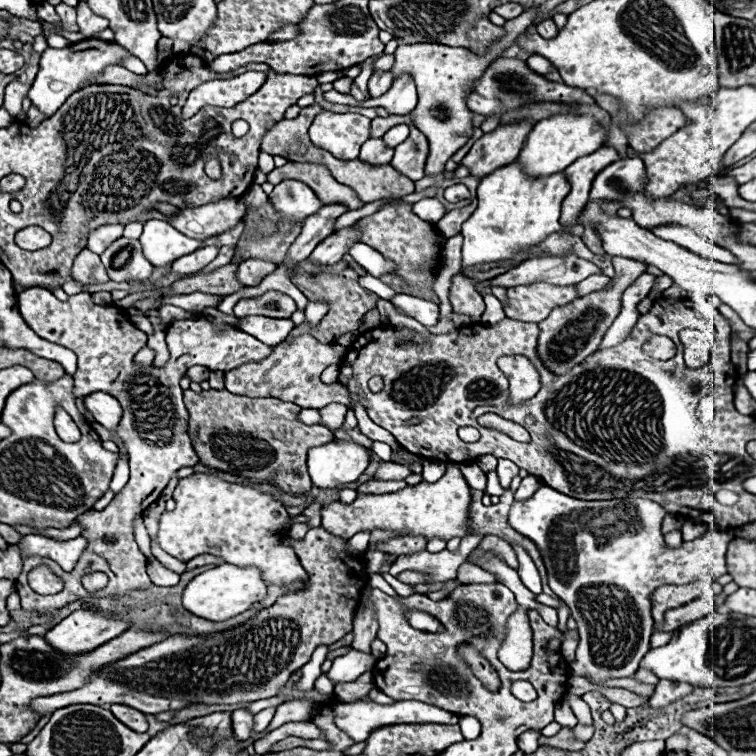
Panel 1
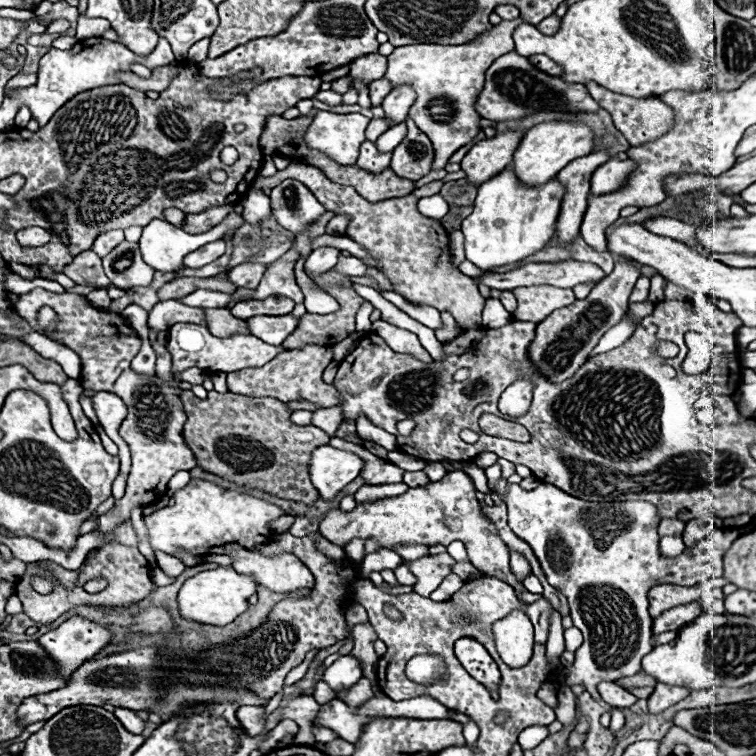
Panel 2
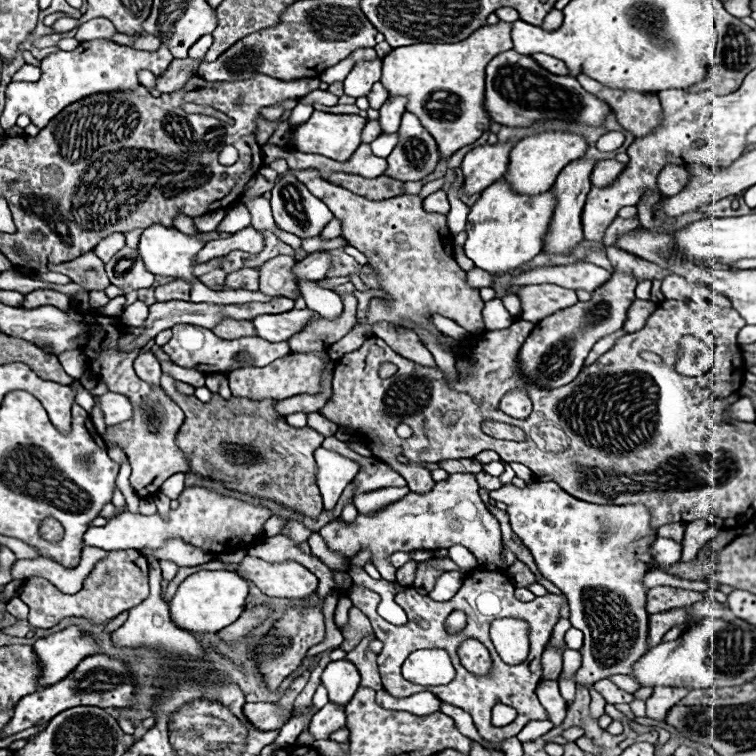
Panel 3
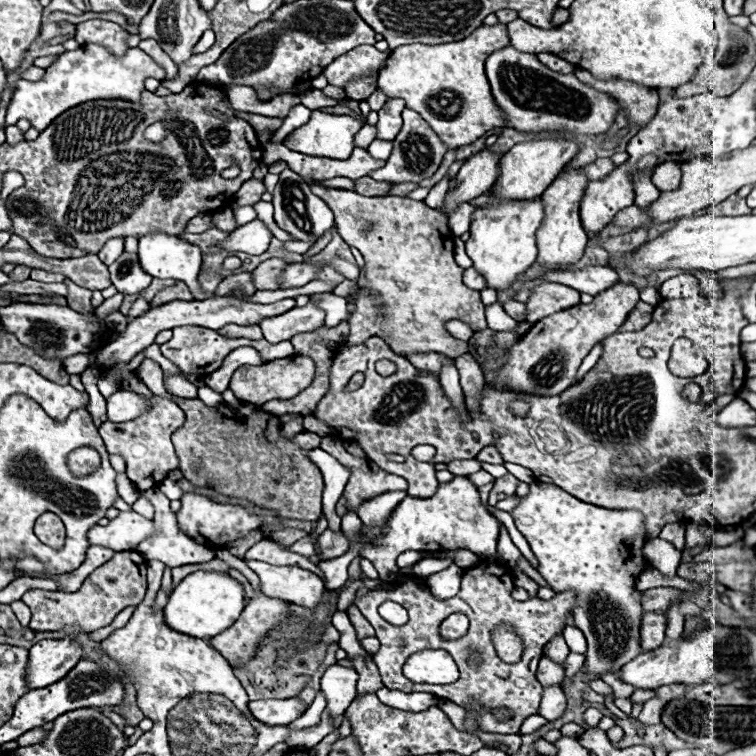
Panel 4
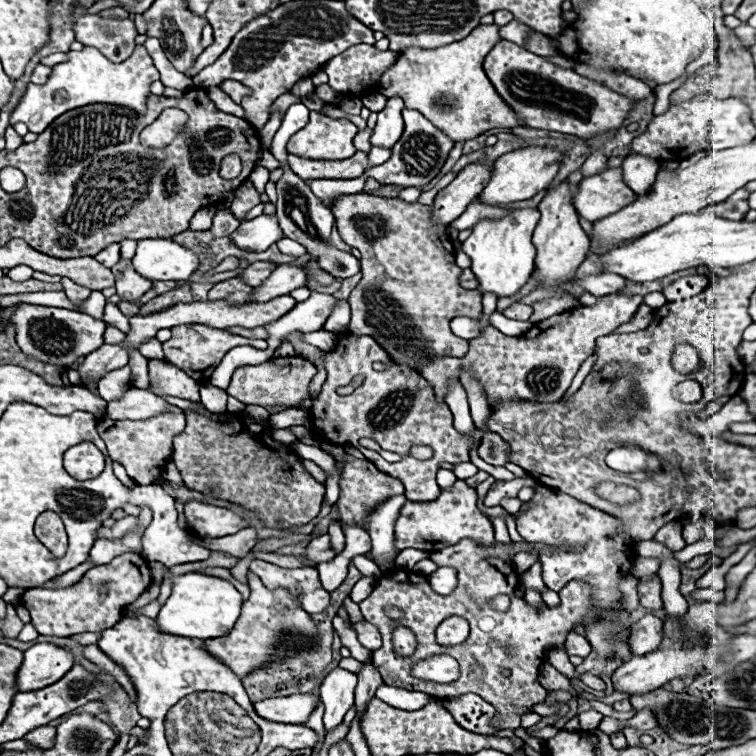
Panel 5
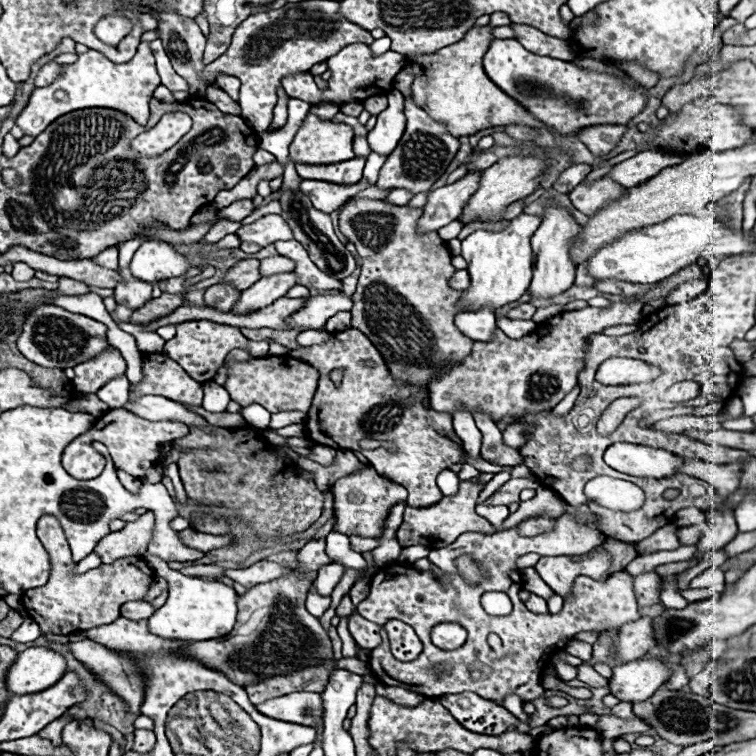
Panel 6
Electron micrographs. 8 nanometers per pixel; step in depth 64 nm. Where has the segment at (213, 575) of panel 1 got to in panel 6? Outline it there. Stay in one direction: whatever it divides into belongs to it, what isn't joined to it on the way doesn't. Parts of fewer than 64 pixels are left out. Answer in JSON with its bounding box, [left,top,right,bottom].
[142,552,236,640]

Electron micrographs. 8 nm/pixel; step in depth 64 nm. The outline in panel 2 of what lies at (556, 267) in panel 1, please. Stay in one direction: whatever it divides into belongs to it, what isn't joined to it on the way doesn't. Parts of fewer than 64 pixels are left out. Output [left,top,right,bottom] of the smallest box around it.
[474,260,606,290]

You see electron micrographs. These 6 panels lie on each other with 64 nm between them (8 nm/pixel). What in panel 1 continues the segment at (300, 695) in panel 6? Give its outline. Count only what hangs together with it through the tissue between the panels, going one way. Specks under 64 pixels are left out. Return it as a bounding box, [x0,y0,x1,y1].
[232,708,254,740]

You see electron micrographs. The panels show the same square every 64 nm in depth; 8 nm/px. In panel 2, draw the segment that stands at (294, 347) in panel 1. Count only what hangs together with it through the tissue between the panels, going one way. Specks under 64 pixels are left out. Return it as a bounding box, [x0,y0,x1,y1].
[228,346,342,408]

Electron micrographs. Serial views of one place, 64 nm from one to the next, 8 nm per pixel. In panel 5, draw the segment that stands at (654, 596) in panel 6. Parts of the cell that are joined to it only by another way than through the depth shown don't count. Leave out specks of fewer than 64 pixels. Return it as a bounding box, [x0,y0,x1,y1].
[638,576,662,610]

